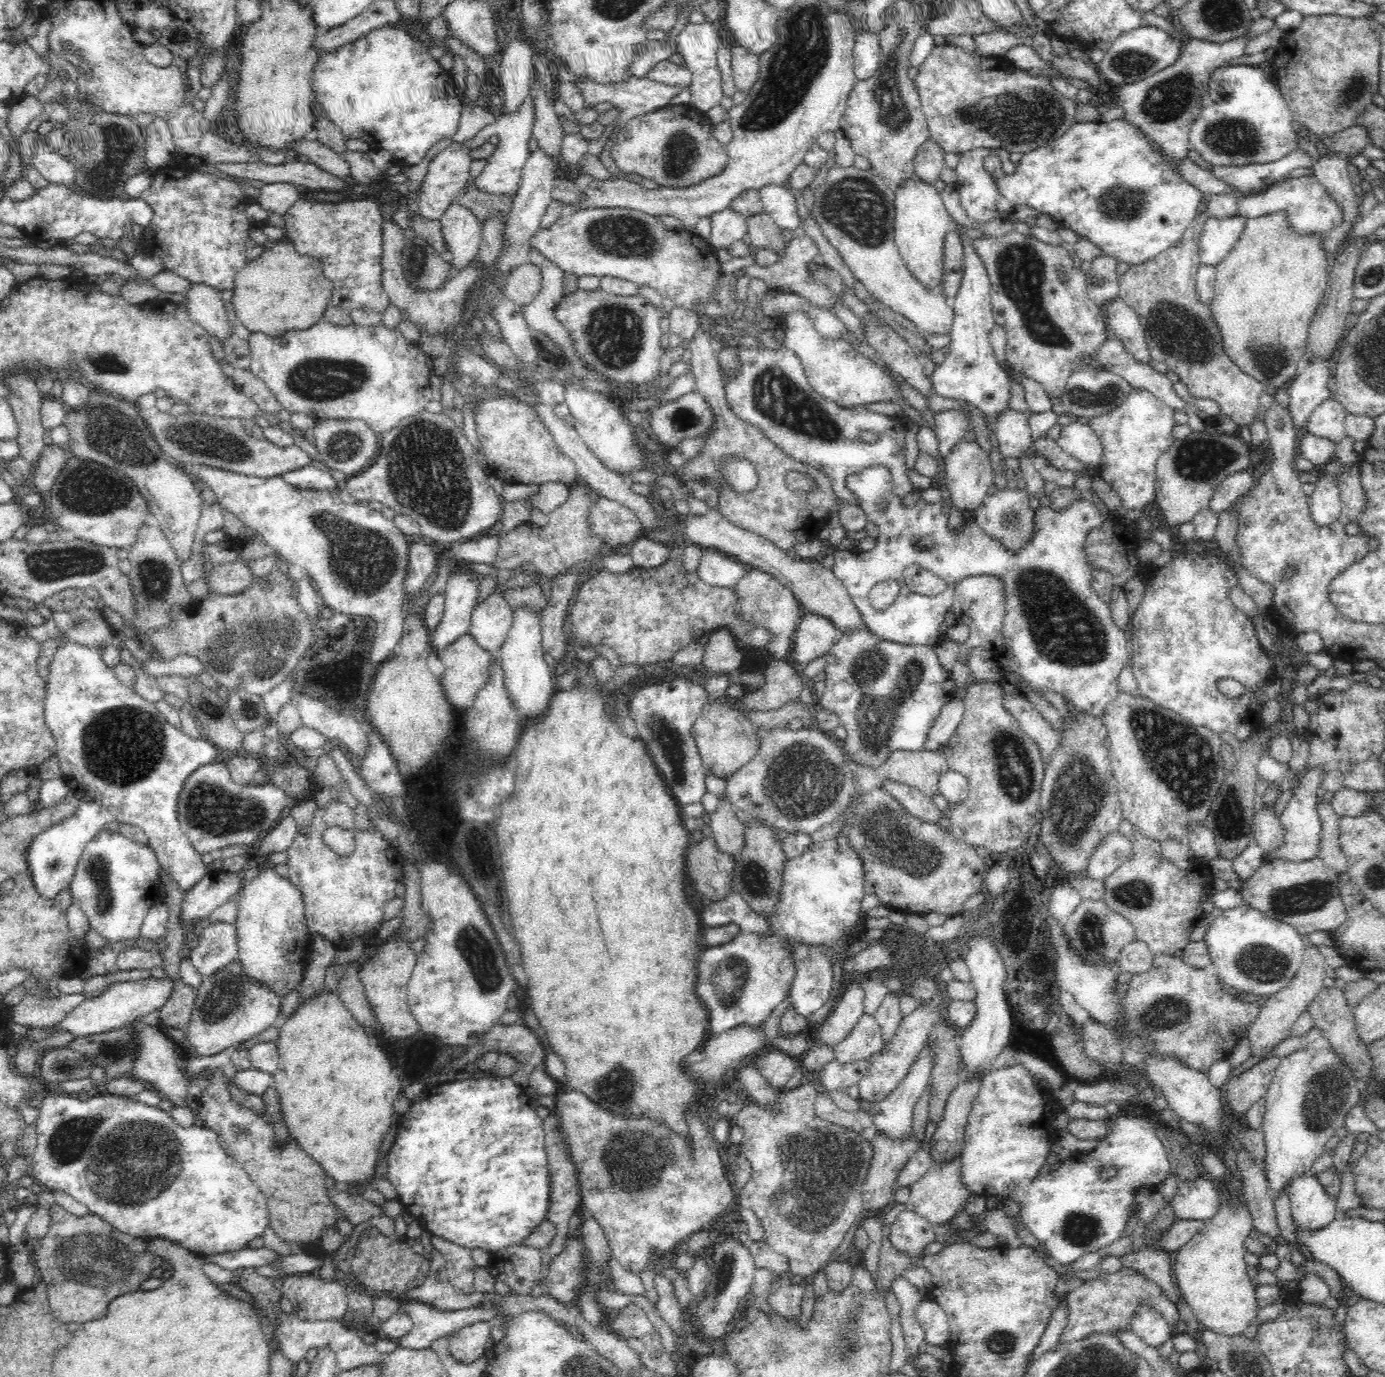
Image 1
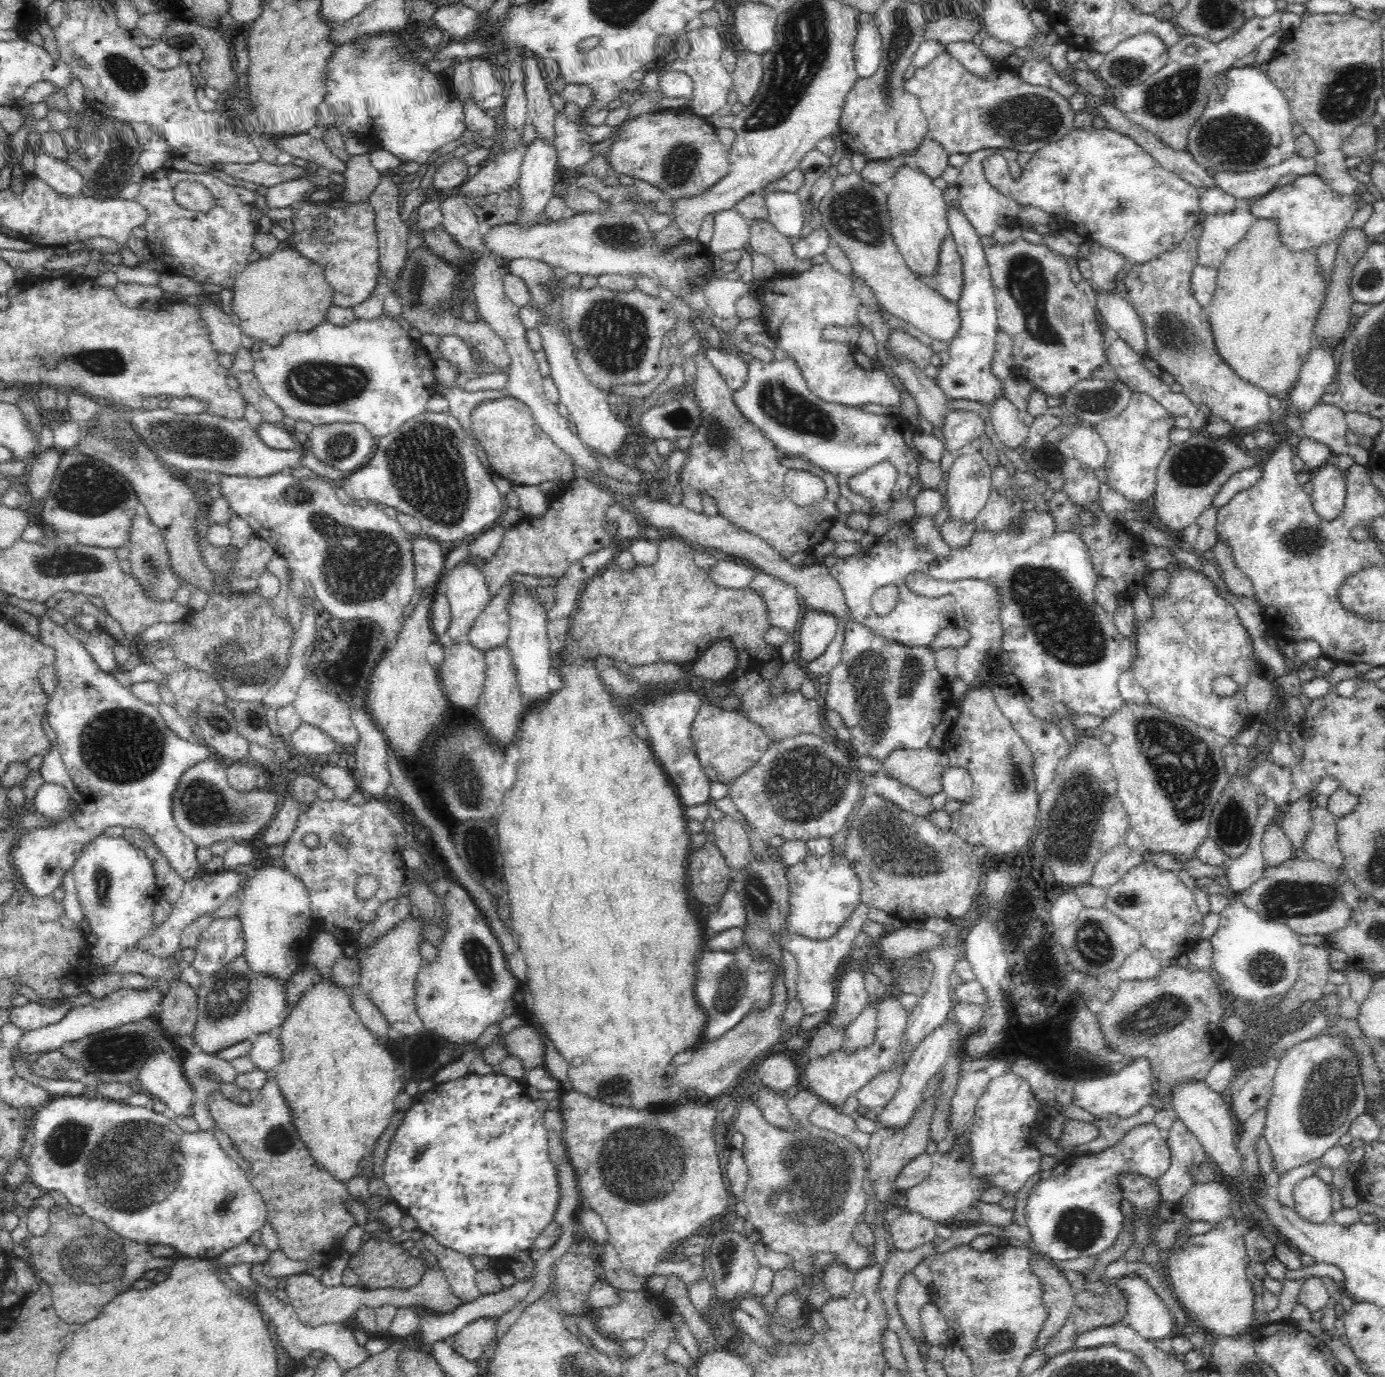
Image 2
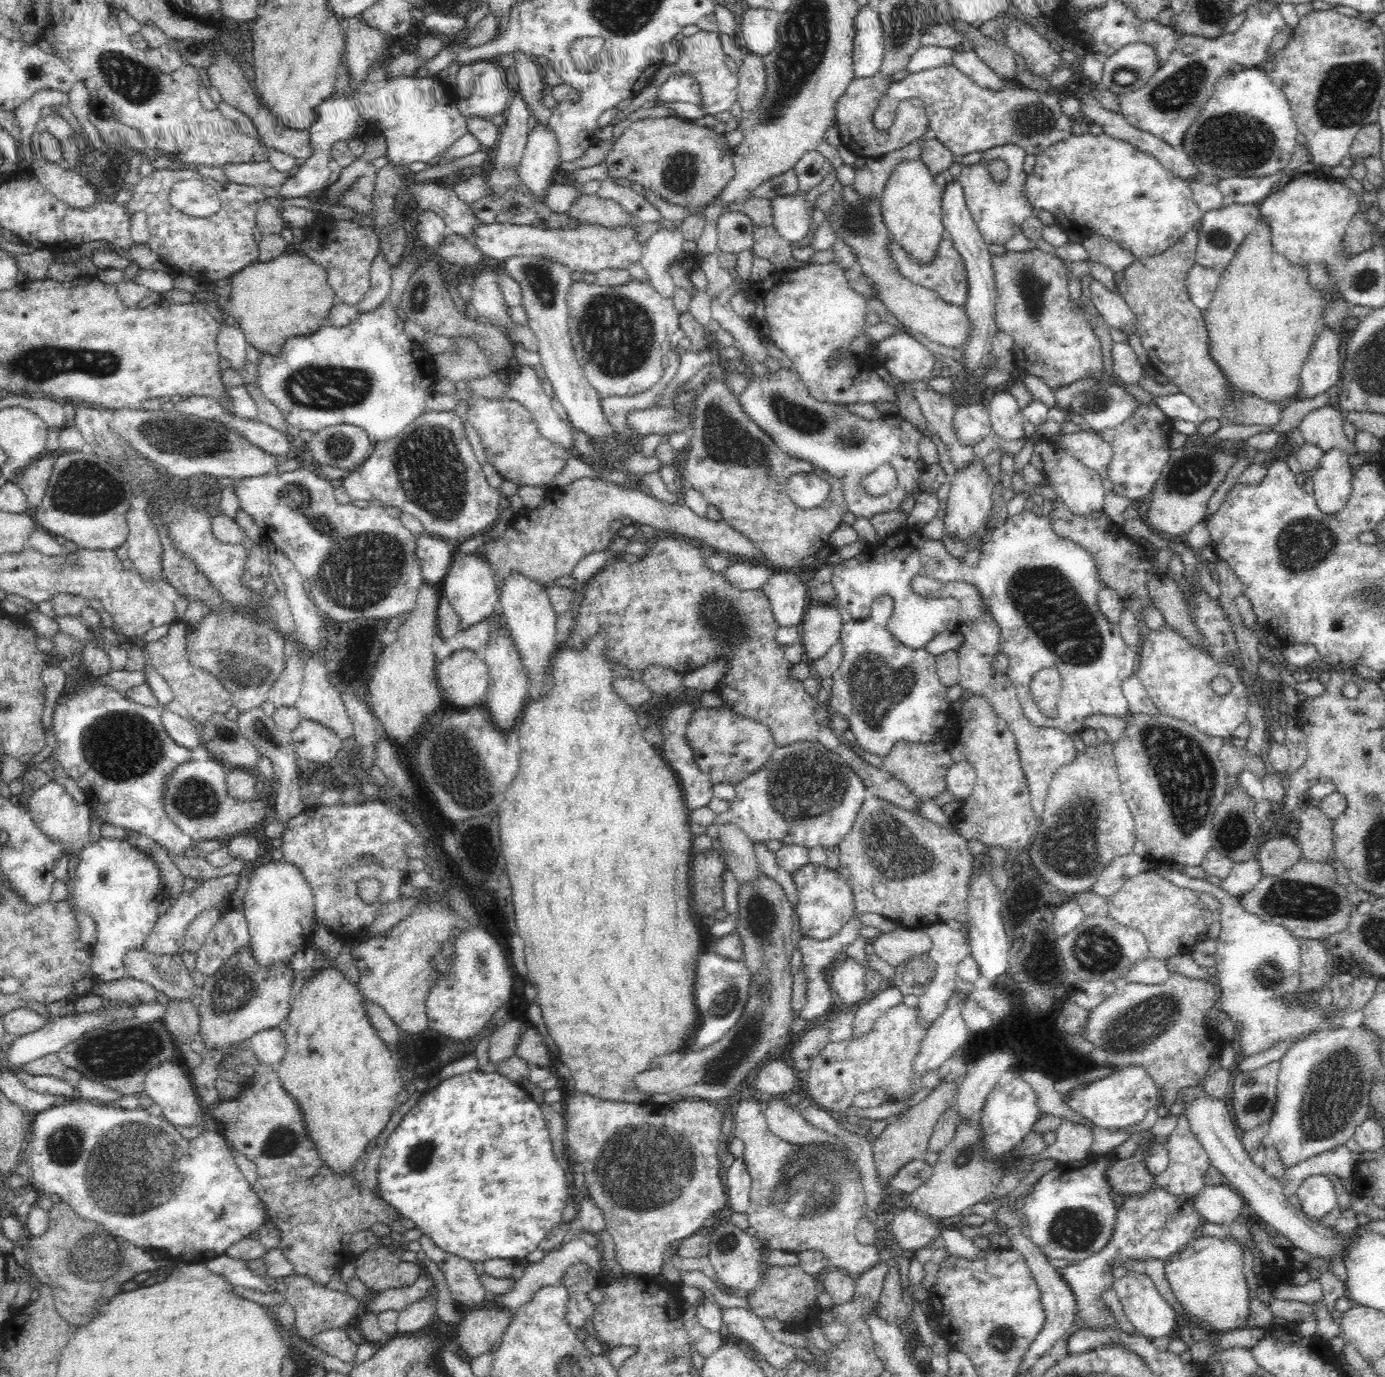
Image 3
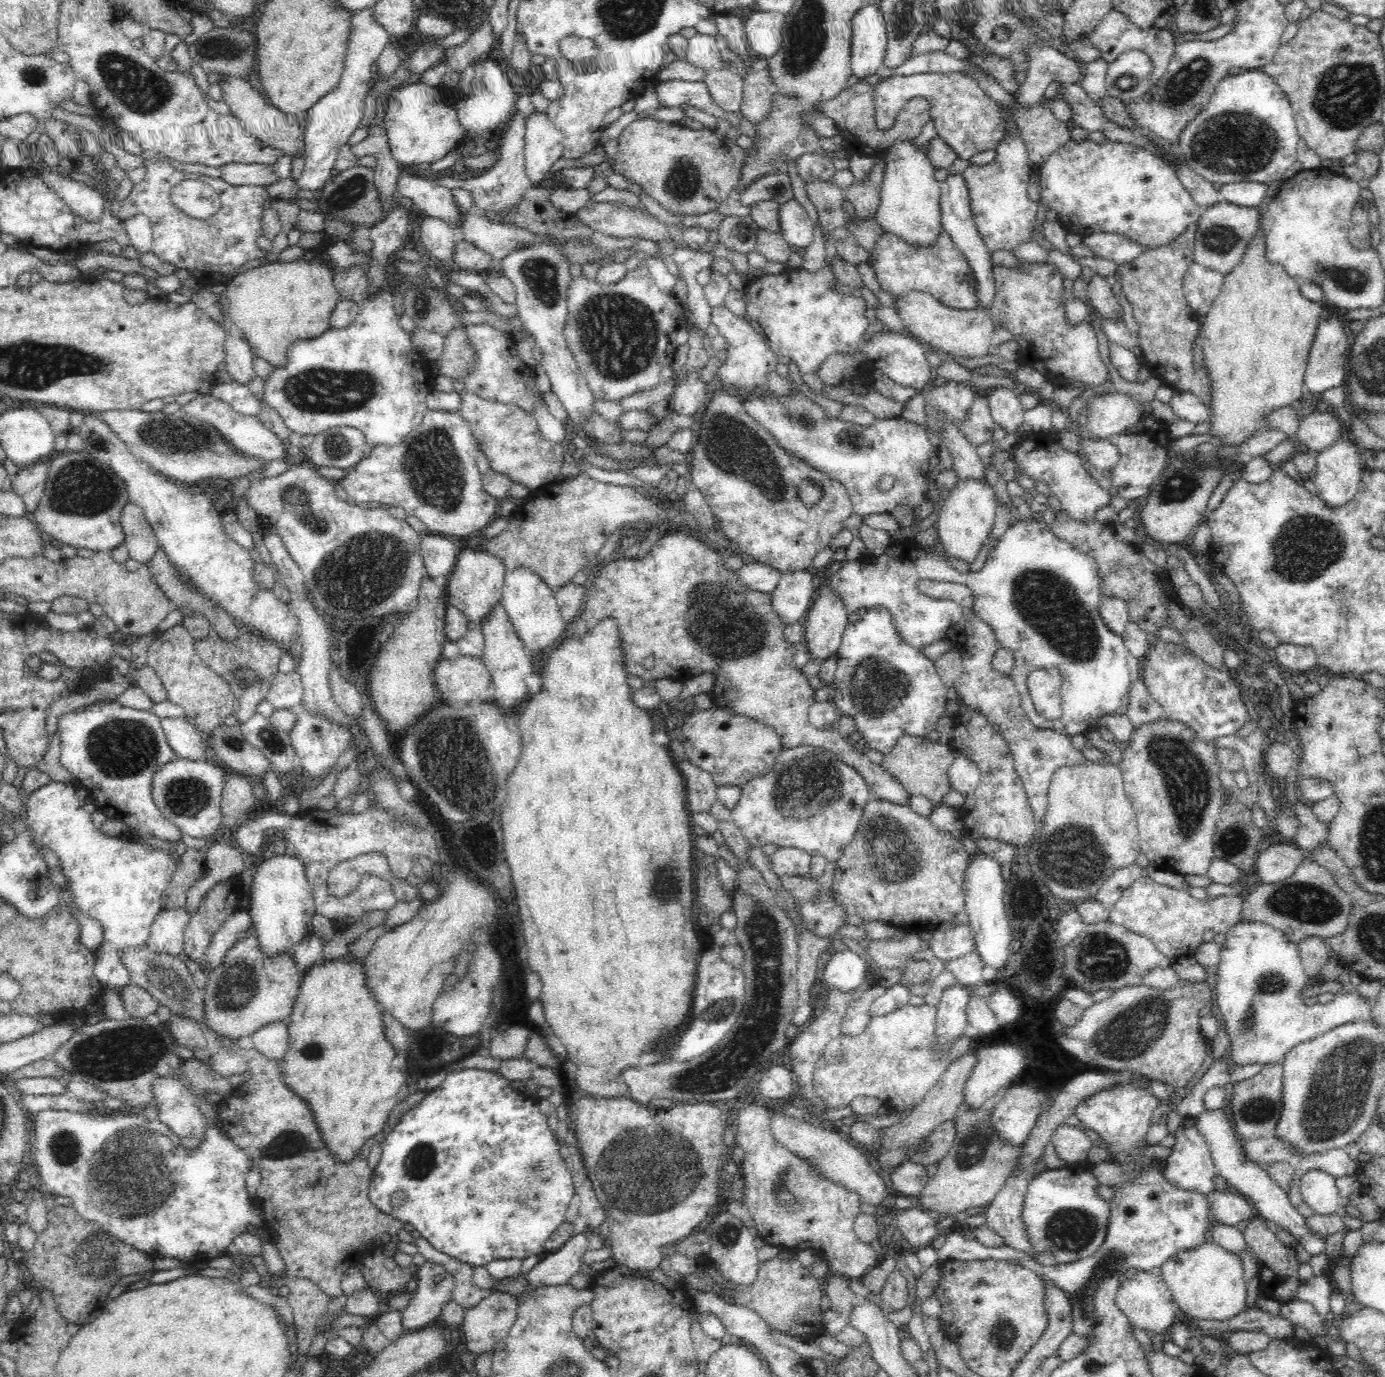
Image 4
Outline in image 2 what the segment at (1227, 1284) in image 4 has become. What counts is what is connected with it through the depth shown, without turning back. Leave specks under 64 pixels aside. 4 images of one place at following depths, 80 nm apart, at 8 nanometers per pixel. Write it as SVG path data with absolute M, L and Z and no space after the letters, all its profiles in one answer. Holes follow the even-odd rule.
M1228 1216L1220 1222L1212 1224L1206 1234L1192 1235L1172 1252L1165 1256L1166 1269L1170 1287L1183 1309L1192 1316L1202 1328L1216 1335L1234 1338L1253 1326L1254 1322L1254 1290L1246 1275L1246 1261L1249 1259L1245 1245L1245 1234L1250 1230L1248 1221L1235 1221Z

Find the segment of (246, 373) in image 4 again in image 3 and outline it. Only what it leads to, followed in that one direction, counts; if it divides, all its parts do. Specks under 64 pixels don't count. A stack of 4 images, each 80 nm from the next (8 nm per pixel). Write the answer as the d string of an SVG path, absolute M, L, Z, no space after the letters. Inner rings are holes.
M227 322L224 325L218 324L220 333L217 337L217 344L222 358L230 361L230 369L240 374L244 366L249 362L246 356L248 346L245 335L236 325Z

